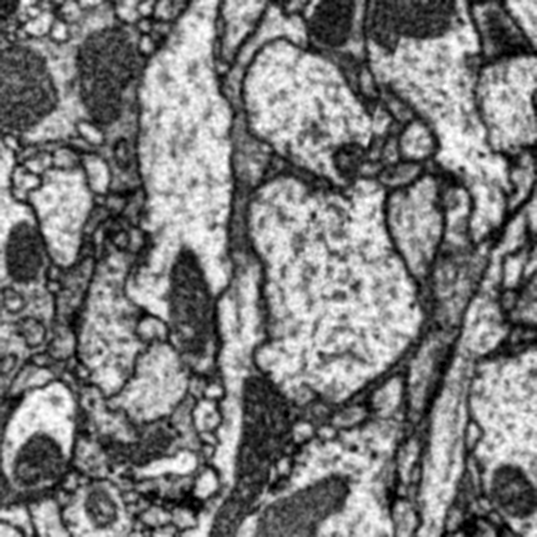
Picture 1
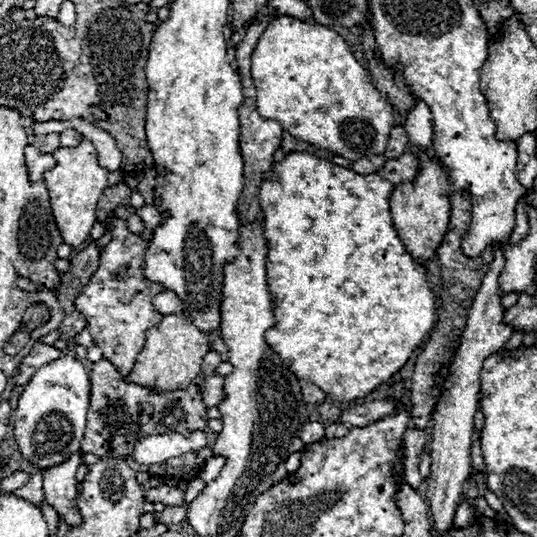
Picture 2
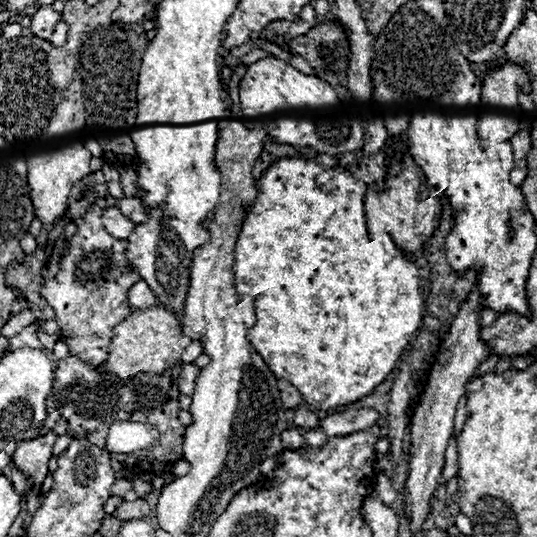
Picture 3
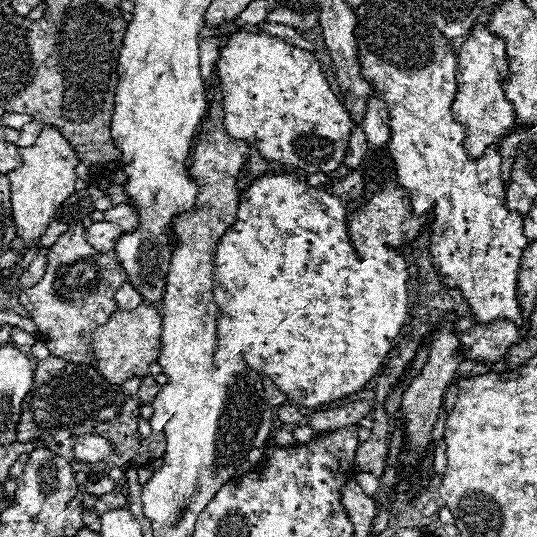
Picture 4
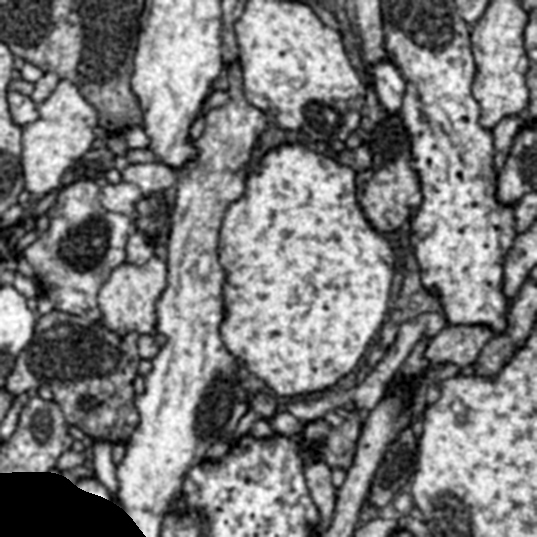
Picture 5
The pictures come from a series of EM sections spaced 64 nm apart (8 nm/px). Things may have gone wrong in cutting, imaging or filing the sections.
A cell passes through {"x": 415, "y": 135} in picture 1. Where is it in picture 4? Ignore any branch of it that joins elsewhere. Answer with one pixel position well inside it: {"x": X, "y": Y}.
{"x": 376, "y": 124}

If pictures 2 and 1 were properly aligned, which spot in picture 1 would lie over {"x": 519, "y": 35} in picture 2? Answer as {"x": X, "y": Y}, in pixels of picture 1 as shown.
{"x": 515, "y": 39}

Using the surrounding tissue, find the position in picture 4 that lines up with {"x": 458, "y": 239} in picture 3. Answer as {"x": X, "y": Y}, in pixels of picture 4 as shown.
{"x": 445, "y": 243}

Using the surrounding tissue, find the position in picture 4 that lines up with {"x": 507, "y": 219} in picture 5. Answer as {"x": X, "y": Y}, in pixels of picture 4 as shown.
{"x": 520, "y": 220}

